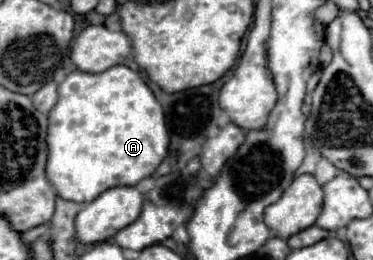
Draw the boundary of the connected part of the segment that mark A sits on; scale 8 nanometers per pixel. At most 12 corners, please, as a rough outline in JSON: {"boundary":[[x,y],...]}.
{"boundary":[[128,66],[74,70],[48,114],[46,176],[92,202],[168,154]]}

